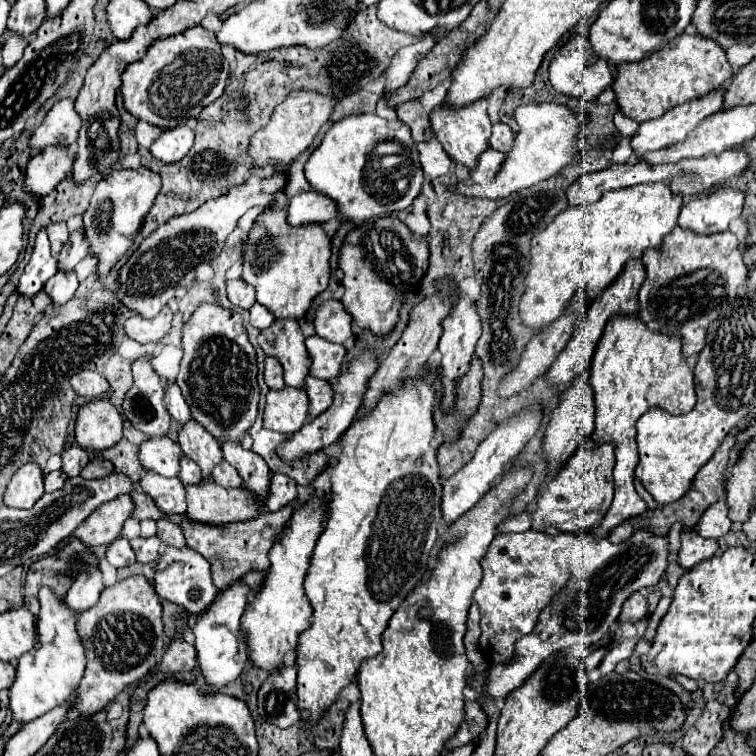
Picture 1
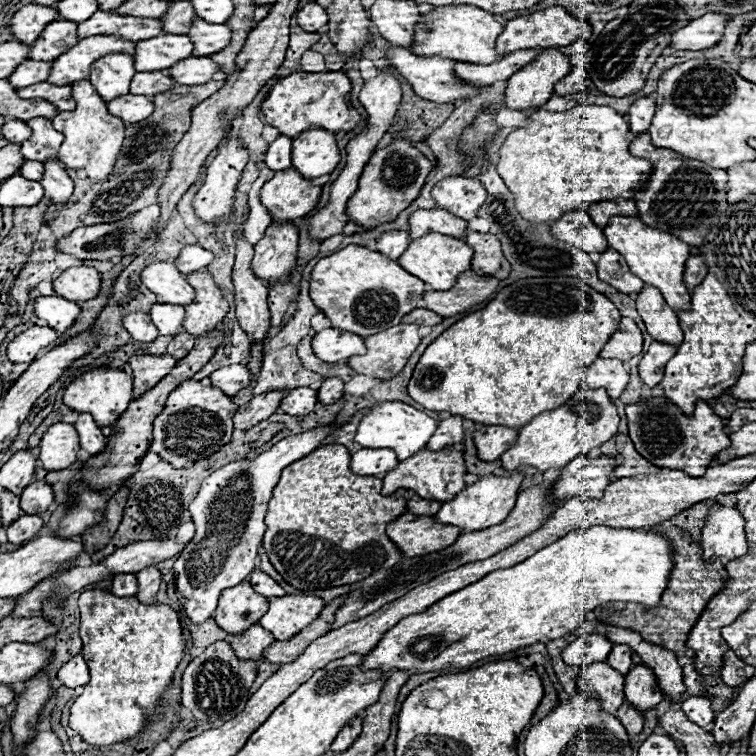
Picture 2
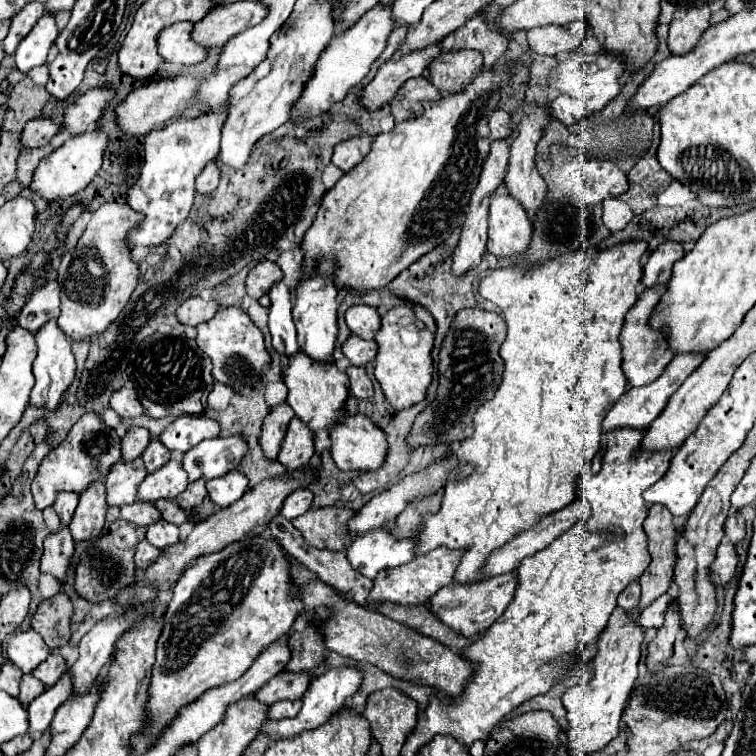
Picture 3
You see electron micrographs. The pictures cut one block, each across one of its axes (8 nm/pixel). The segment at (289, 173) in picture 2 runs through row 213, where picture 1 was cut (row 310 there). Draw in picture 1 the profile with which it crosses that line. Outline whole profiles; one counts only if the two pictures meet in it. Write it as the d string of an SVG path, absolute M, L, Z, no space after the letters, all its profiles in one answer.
M286 208L280 212L266 210L262 222L256 224L244 242L244 282L256 290L256 300L266 306L274 320L300 320L308 314L312 300L328 288L330 278L330 240L320 224L290 228Z

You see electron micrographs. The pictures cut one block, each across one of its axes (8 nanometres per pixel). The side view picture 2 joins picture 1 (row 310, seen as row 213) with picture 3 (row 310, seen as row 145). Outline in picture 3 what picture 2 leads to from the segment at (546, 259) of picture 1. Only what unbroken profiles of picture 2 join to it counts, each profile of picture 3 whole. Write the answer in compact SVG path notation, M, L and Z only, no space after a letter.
M632 240L632 242L626 242L626 244L616 244L612 248L606 248L606 250L600 250L596 252L594 256L586 256L586 252L570 252L570 254L562 254L554 260L546 260L544 264L536 266L536 268L530 268L530 270L522 270L518 266L510 266L510 268L500 268L500 270L492 270L482 282L480 282L480 294L494 302L496 306L502 308L504 312L504 320L506 320L506 326L508 326L508 334L506 334L506 340L504 344L500 346L500 356L504 358L504 374L502 374L502 384L498 386L494 398L490 398L486 404L482 404L476 414L474 414L474 426L476 426L476 432L472 438L464 440L462 444L458 444L456 448L456 456L458 456L458 462L460 464L472 464L474 466L474 472L466 478L456 478L452 476L444 488L444 498L442 498L442 504L440 504L440 510L436 514L426 514L424 516L424 522L422 522L422 528L420 528L420 536L418 536L418 546L416 546L416 554L426 554L434 548L452 548L452 550L460 550L462 552L462 562L454 574L454 580L460 582L460 584L474 584L474 582L484 582L488 580L490 576L484 574L484 564L490 556L492 550L496 548L502 548L502 544L510 542L514 536L518 536L518 532L524 532L526 528L532 528L534 524L538 524L538 520L542 520L542 516L548 516L550 512L558 512L560 508L568 506L578 490L580 490L580 478L584 474L590 474L590 466L592 466L592 458L594 458L594 452L598 452L602 448L602 420L606 416L606 410L614 406L614 402L618 400L618 396L622 396L622 392L628 390L628 382L626 382L626 376L620 368L622 364L622 356L620 356L620 342L618 342L618 336L620 336L620 328L622 328L622 322L624 322L624 316L626 312L634 306L634 302L638 300L638 284L640 284L640 278L642 278L642 256L646 254L648 250L648 244L642 240Z

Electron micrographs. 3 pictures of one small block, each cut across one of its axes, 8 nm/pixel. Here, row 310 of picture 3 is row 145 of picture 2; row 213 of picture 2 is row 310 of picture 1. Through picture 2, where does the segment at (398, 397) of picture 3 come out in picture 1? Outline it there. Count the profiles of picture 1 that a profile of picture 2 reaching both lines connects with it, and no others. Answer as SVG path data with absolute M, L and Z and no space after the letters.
M384 216L370 220L360 228L354 228L340 250L340 268L344 272L342 286L346 288L342 304L352 320L376 336L388 336L404 306L404 284L406 280L420 278L420 270L428 268L428 242L422 236L414 236L410 228L396 216Z

